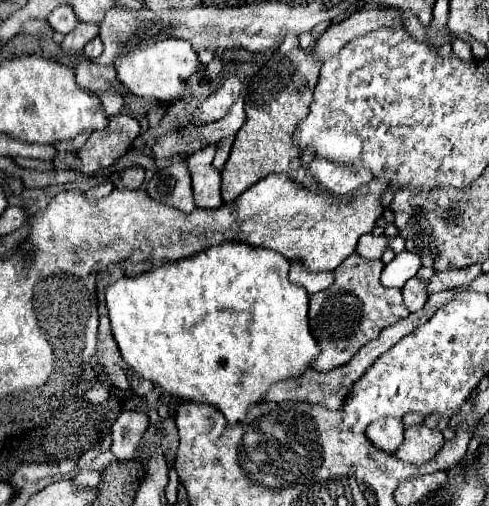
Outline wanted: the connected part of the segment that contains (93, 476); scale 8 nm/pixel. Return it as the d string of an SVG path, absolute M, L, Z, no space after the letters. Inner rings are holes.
M80 469L74 477L74 481L78 485L88 485L88 487L96 487L98 485L98 475L100 471L98 469Z

